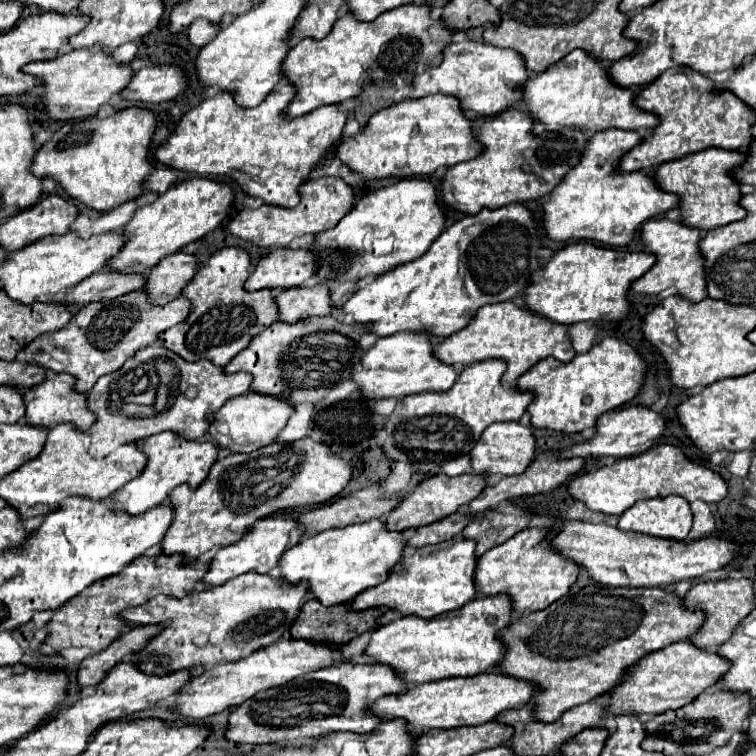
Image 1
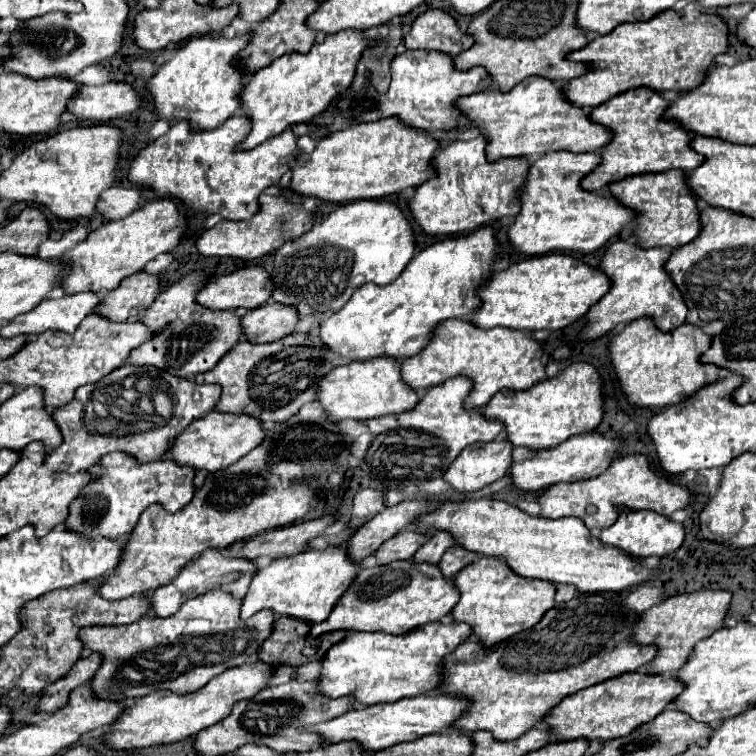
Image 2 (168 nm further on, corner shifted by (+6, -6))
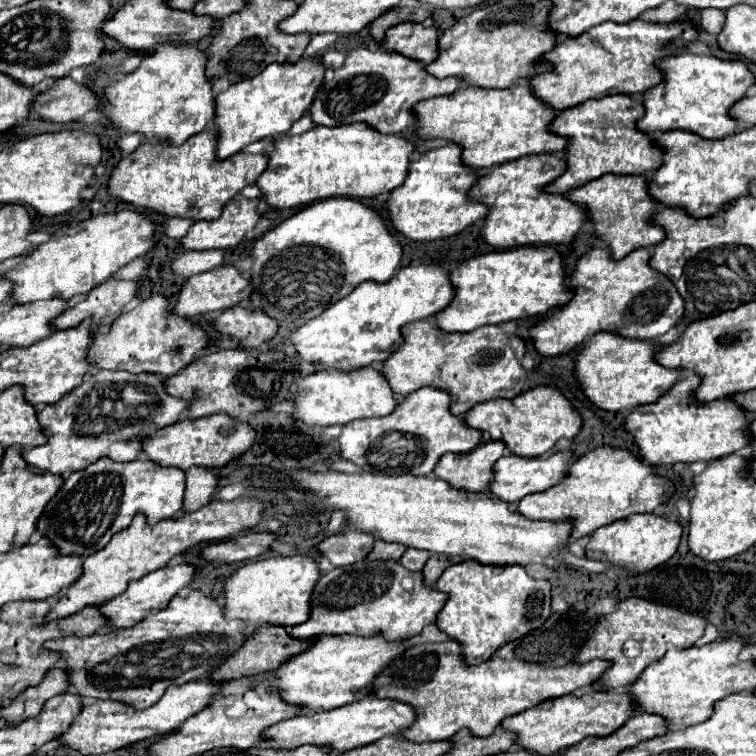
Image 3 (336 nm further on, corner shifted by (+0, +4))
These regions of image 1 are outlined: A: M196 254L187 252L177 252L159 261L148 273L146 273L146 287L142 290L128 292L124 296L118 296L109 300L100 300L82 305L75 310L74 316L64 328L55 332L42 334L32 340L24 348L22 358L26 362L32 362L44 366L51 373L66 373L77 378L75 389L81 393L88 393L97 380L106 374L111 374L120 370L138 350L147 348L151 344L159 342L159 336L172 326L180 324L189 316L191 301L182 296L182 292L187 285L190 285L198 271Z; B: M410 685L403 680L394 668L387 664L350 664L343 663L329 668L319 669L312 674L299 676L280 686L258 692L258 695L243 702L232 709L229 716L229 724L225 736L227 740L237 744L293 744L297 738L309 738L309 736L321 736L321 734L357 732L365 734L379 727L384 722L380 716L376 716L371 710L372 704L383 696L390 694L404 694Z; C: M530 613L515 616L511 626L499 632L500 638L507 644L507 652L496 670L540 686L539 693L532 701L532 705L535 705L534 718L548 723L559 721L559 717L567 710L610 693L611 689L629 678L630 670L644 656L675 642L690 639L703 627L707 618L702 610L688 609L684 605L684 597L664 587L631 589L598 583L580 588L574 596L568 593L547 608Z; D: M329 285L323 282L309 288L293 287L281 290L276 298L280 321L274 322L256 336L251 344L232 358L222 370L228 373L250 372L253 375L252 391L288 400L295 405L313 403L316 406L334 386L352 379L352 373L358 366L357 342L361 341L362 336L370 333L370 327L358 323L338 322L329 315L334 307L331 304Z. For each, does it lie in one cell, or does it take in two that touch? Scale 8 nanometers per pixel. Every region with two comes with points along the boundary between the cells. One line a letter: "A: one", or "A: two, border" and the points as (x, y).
A: two, border (144, 288), (148, 294), (147, 298), (152, 303), (160, 305), (181, 295)
B: one
C: one
D: two, border (328, 315), (307, 316), (294, 322), (280, 321)

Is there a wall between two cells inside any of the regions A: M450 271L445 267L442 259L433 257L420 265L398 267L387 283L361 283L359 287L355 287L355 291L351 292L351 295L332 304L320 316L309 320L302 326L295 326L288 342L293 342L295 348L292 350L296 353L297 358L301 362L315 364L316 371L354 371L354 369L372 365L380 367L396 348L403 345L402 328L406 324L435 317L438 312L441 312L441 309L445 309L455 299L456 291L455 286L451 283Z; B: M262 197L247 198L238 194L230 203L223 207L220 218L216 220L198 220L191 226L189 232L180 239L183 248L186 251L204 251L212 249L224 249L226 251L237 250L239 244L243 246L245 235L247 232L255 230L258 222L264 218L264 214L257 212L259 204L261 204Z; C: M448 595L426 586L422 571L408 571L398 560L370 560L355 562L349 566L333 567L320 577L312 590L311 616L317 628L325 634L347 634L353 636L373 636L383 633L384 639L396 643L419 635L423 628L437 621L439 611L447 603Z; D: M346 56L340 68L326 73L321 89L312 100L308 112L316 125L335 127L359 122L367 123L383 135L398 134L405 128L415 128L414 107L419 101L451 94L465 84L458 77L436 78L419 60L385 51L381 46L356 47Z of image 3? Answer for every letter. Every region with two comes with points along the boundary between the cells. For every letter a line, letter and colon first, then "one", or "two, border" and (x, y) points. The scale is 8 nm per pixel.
A: one
B: one
C: one
D: one

